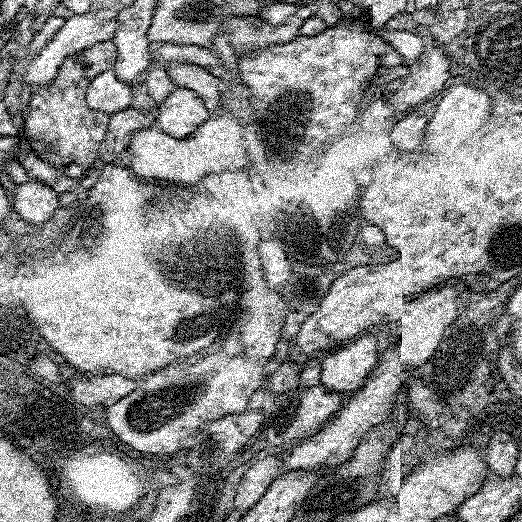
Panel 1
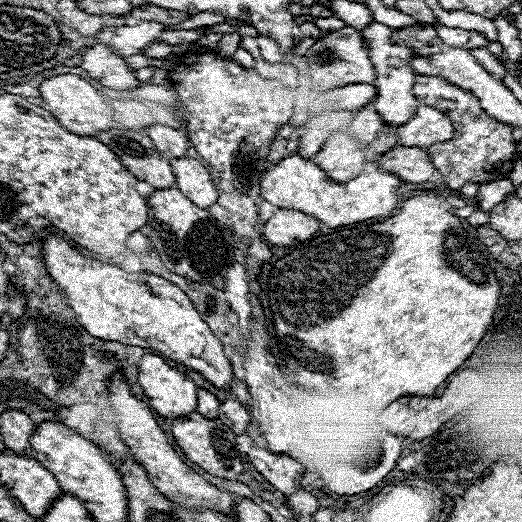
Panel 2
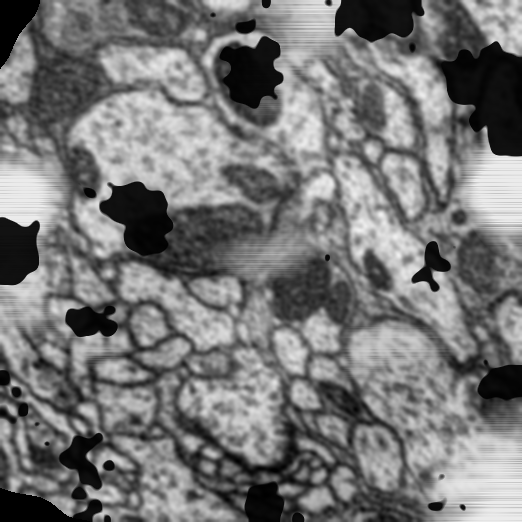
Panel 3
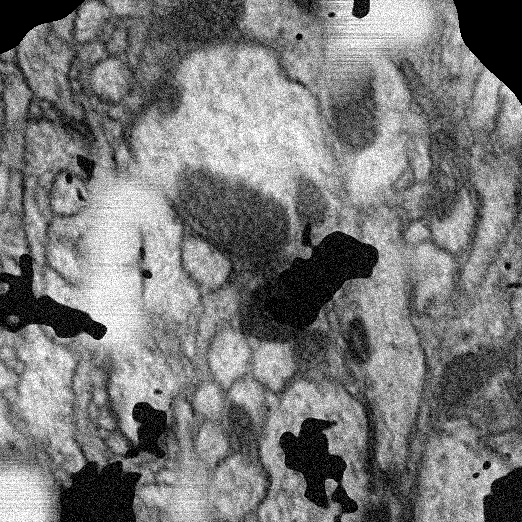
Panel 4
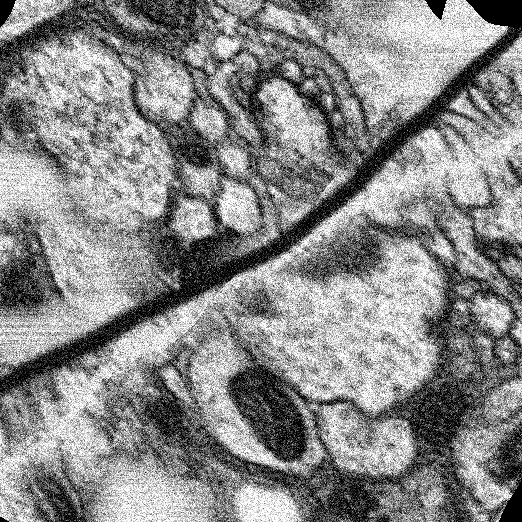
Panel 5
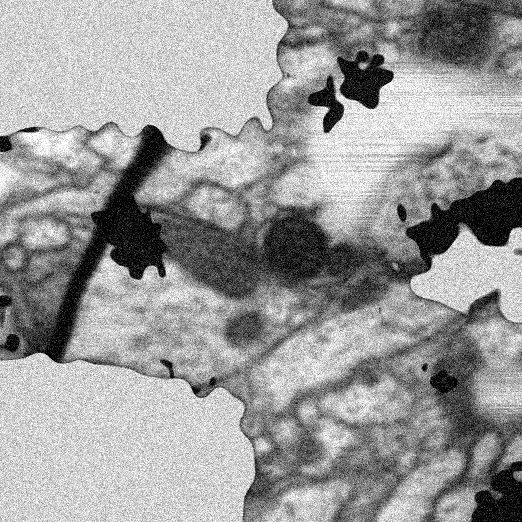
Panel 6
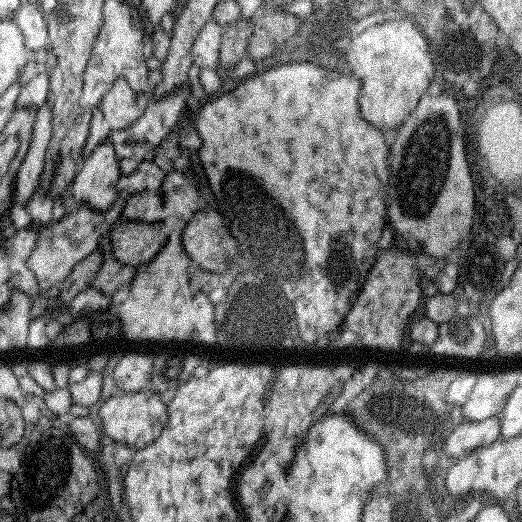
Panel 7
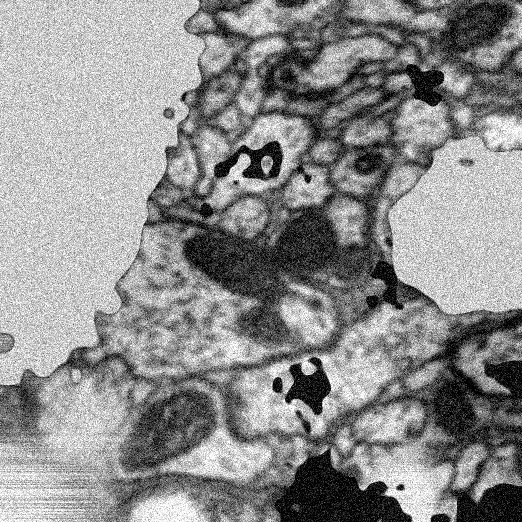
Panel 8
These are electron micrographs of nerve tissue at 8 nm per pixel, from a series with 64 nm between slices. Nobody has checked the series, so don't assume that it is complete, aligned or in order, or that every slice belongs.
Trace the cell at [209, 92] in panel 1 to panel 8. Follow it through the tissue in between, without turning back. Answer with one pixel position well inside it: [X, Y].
[212, 148]

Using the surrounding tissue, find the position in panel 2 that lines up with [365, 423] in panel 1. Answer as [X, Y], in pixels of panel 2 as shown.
[141, 446]

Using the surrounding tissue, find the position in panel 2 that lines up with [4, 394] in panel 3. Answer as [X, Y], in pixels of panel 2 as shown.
[465, 26]

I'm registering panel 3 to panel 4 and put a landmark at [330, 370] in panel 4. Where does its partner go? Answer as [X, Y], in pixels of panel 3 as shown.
[368, 308]

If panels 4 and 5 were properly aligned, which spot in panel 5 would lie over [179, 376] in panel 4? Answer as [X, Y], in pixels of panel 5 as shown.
[269, 162]

